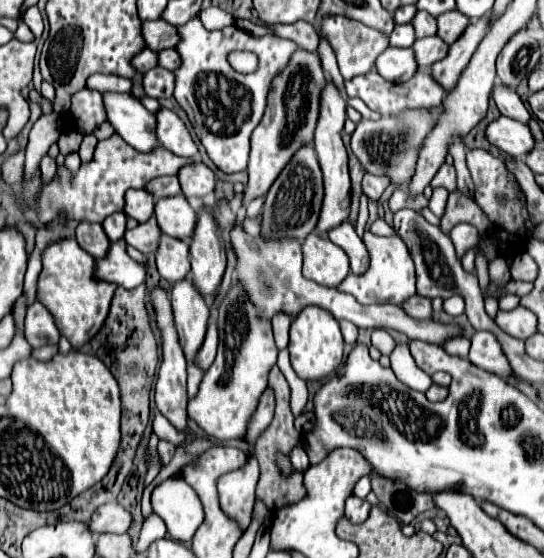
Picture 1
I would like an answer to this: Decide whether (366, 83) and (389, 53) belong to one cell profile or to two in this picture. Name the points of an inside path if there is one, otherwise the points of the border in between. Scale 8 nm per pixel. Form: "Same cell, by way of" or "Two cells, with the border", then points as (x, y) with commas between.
Two cells, with the border (374, 69), (385, 80), (394, 83), (401, 83), (410, 80), (415, 75), (415, 72), (418, 70), (418, 67)

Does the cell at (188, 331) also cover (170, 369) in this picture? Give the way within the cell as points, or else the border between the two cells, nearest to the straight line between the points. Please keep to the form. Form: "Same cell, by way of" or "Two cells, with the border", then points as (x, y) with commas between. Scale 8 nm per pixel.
Two cells, with the border (170, 294), (175, 326), (180, 338), (180, 343), (182, 344), (187, 359), (186, 389), (188, 398), (190, 399)

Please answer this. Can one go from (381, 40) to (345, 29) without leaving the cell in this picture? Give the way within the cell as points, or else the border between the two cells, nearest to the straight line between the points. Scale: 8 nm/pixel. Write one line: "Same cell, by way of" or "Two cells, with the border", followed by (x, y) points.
Same cell, by way of (381, 38)

